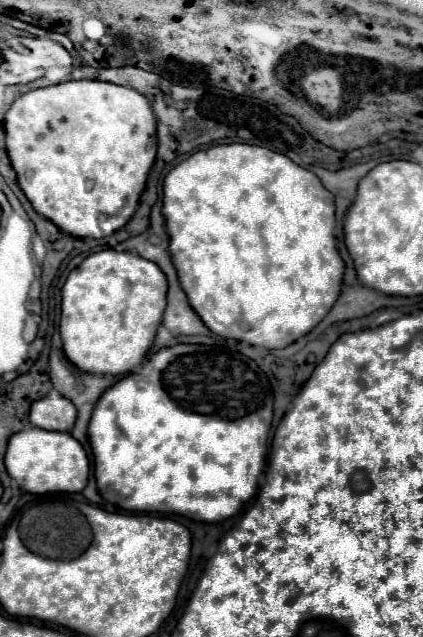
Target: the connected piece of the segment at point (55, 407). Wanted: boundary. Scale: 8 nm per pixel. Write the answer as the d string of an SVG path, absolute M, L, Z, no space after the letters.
M52 392L32 404L30 422L32 426L42 430L70 432L76 422L76 408L70 400L66 400L58 392Z

